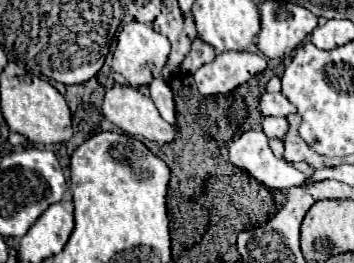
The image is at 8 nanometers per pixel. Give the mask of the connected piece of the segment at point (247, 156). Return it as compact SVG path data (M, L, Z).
M262 130L244 132L230 146L230 162L246 170L250 176L254 176L258 182L262 182L268 188L284 190L304 182L302 172L298 172L288 162L278 160L272 154L268 138Z

